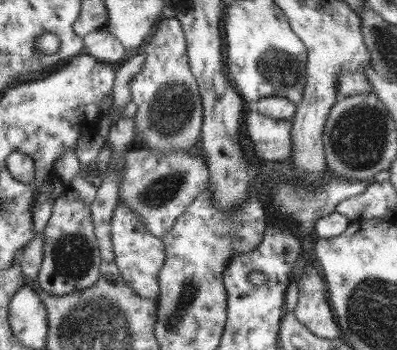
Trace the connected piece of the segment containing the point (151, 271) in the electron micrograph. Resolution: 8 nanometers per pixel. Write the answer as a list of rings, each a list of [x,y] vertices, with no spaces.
[[[121,203],[116,206],[116,211],[111,219],[112,248],[115,261],[121,277],[139,295],[149,301],[157,302],[159,297],[159,271],[165,263],[165,246],[159,237],[151,235],[141,219],[128,211]]]

